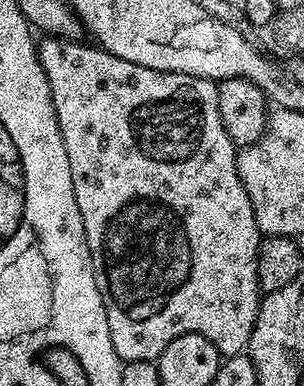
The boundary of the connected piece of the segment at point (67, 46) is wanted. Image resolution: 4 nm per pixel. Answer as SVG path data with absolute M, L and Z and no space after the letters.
M47 37L38 44L37 50L41 65L45 69L45 77L49 77L49 89L53 93L53 109L57 113L61 137L65 141L65 153L69 153L69 173L73 173L73 197L77 197L77 209L81 209L81 221L85 225L85 237L87 238L89 253L91 254L91 268L97 277L97 289L101 293L101 301L105 305L105 317L109 317L109 337L113 337L113 349L117 349L117 353L124 363L128 363L129 361L145 361L146 359L155 361L158 360L159 354L165 349L165 345L169 345L169 341L173 341L182 335L197 333L201 337L213 341L213 345L219 351L220 356L230 357L232 355L244 354L249 337L253 333L253 325L259 312L259 300L261 298L259 278L257 277L257 253L259 252L261 232L257 225L257 217L253 213L253 205L249 201L249 193L245 193L245 185L241 185L241 177L237 173L237 148L221 121L219 88L216 80L202 79L199 76L189 76L185 73L145 69L145 65L133 65L133 61L125 61L121 57L113 57L113 53L103 50L98 45L82 47L81 44L82 42L79 41Z

